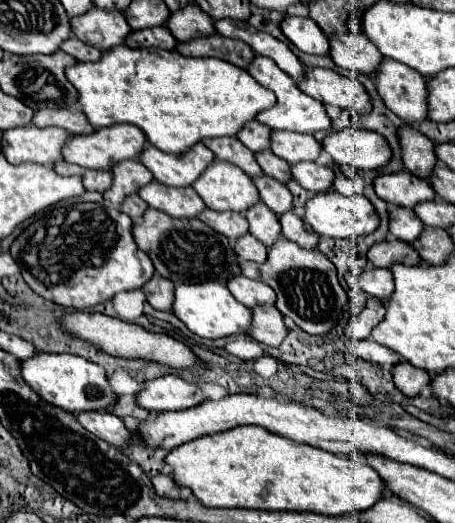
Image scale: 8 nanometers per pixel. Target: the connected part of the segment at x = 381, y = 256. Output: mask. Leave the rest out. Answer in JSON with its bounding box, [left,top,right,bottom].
[366,238,422,268]

